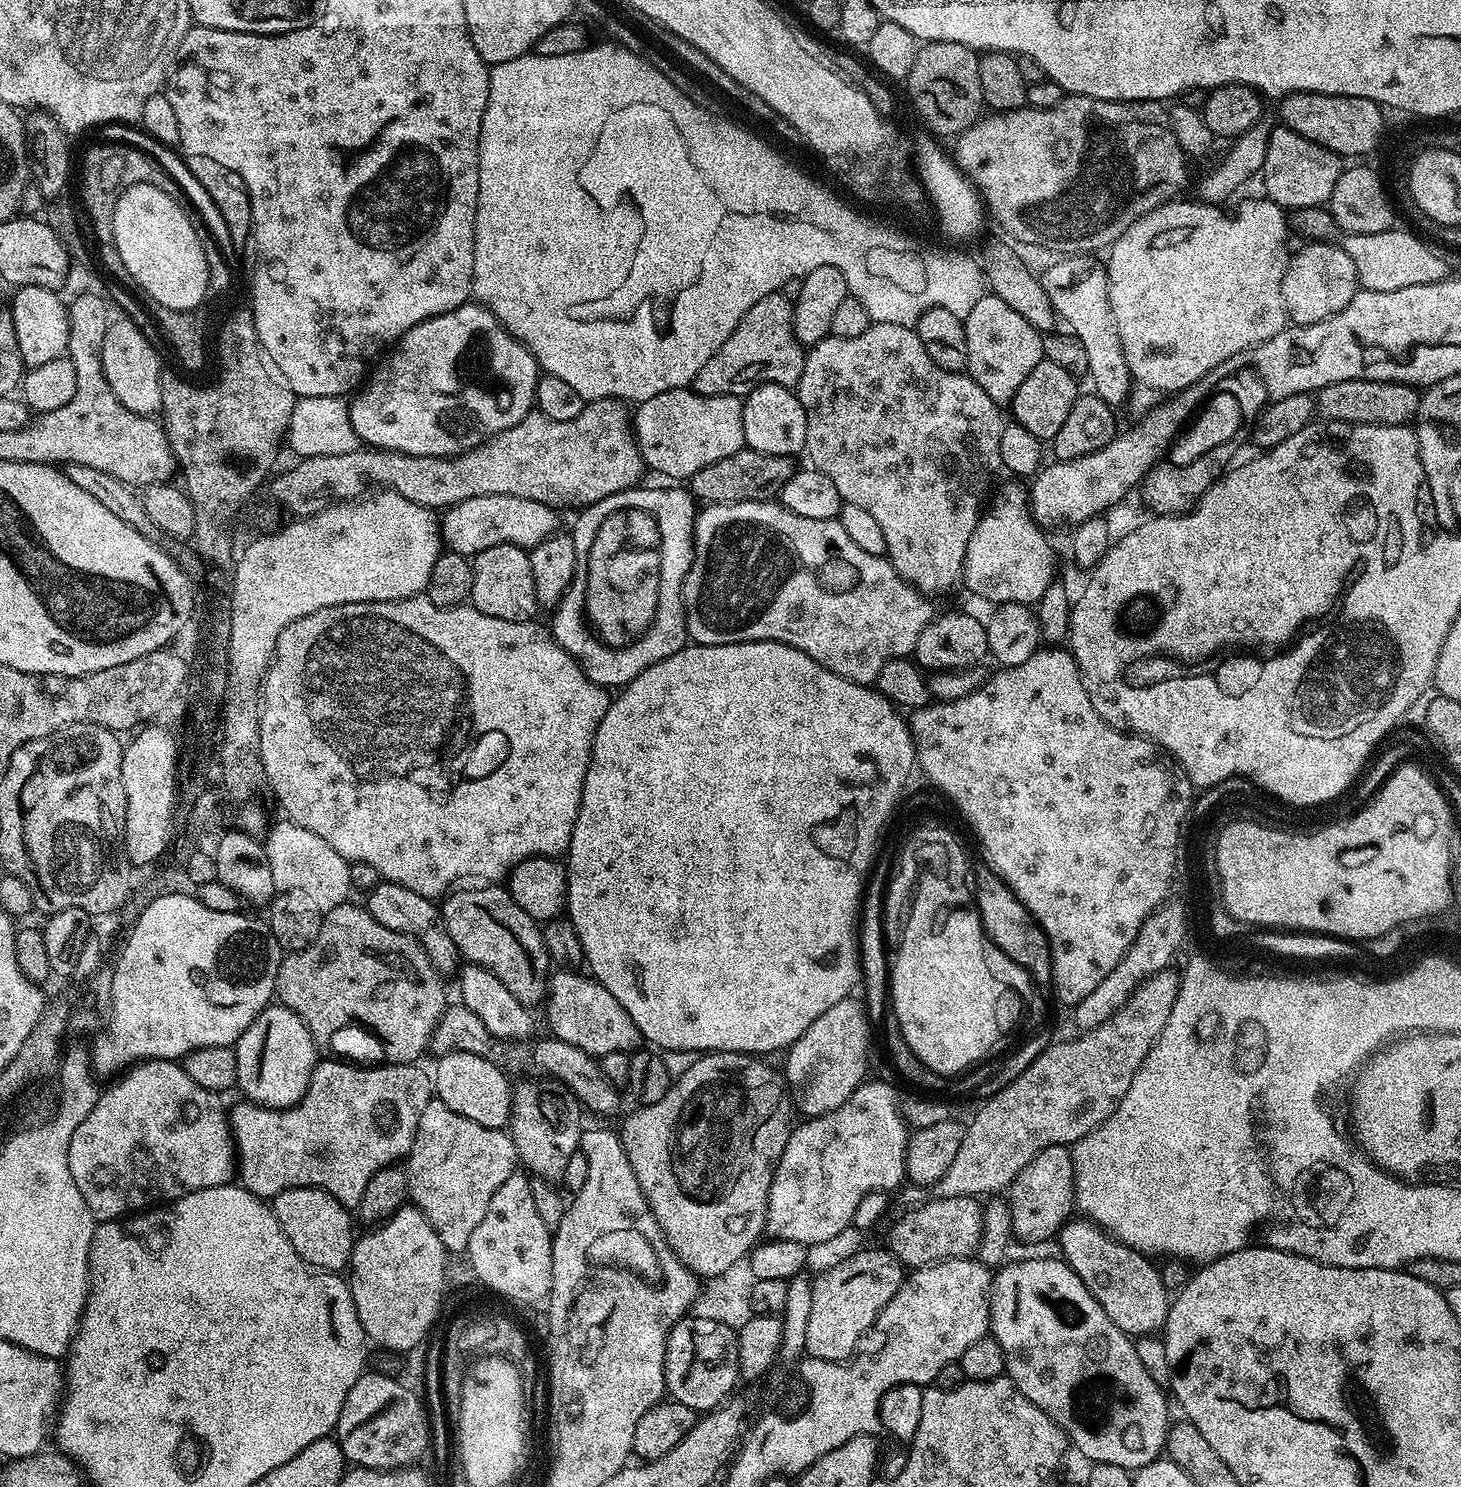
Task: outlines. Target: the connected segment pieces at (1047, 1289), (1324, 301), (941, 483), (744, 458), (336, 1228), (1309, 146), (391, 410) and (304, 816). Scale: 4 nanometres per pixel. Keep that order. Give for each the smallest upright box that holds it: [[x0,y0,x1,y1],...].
[[990,1256,1170,1470],[1282,242,1358,325],[798,324,1005,594],[690,446,794,504],[270,1188,352,1270],[1262,126,1342,210],[348,302,542,458],[260,595,610,898]]

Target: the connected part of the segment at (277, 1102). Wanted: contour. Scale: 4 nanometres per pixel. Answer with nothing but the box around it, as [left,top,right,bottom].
[234,1002,318,1108]

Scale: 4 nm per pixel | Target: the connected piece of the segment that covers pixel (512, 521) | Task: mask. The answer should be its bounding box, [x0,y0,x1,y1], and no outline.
[440,494,557,558]

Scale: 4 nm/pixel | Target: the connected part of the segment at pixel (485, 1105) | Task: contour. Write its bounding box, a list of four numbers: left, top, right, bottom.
[434,1052,514,1128]

